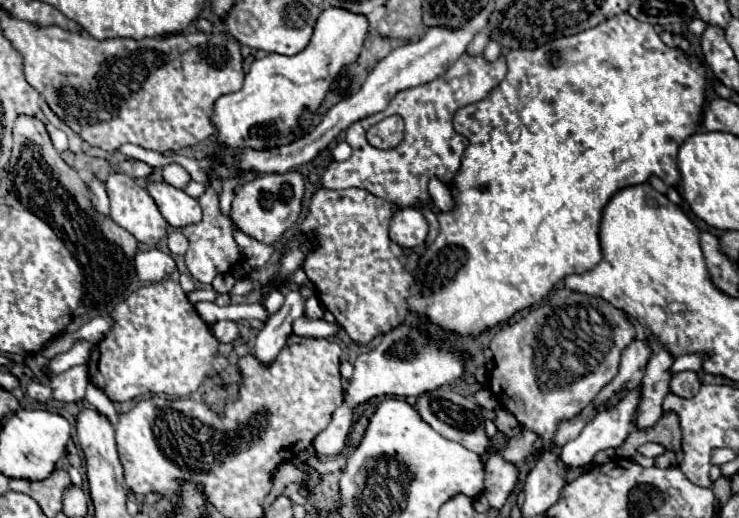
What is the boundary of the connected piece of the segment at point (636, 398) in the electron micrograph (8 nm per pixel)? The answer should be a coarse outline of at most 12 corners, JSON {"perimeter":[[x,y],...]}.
{"perimeter":[[640,387],[598,411],[560,449],[570,467],[592,463],[636,429]]}

